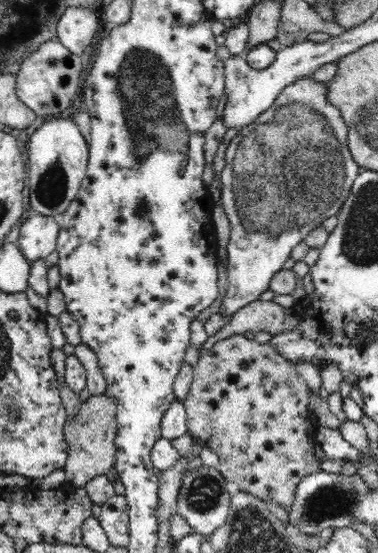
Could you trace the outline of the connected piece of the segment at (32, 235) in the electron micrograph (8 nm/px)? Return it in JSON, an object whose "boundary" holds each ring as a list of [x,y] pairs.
{"boundary":[[[33,213],[23,223],[17,245],[29,263],[33,263],[35,259],[47,259],[53,251],[57,251],[59,231],[61,231],[59,219]]]}

